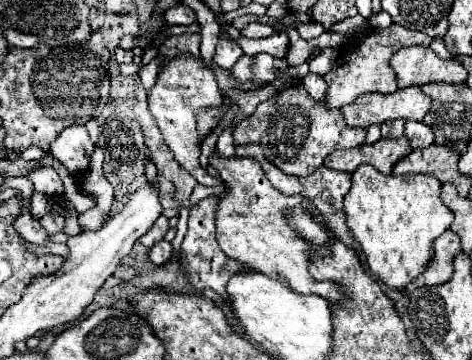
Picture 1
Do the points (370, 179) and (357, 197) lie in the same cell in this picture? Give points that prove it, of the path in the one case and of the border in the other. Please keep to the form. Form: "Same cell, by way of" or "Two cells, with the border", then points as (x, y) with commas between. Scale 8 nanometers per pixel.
Same cell, by way of (362, 186)

